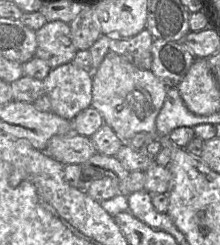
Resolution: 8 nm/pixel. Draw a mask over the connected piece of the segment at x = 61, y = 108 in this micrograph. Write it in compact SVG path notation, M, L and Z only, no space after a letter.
M68 62L51 69L43 80L52 112L72 121L82 110L91 106L92 71Z

